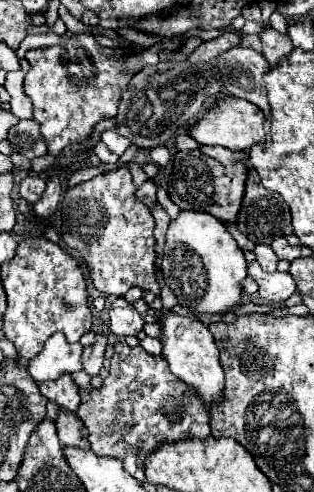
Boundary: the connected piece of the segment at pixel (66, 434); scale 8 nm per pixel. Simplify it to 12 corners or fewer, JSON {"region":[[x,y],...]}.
{"region":[[59,409],[57,433],[63,445],[91,449],[81,419]]}

